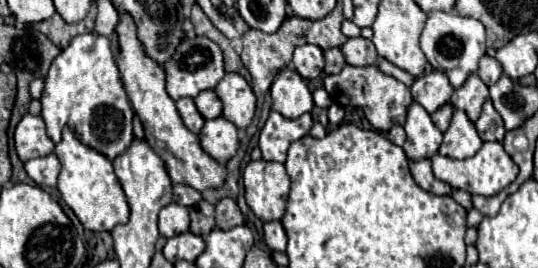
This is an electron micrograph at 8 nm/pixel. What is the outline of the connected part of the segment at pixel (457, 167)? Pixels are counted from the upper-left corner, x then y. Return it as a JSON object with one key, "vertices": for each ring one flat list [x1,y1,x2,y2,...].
{"vertices":[[484,142,482,148,478,150,478,154,472,158,466,158,466,160,454,160,454,158,436,154,436,156,432,156,432,170,438,180,450,184,452,188,460,188,470,194,482,194,482,196,498,194,502,188,512,184,518,176,518,166,506,154,506,150,502,148,500,142]]}

